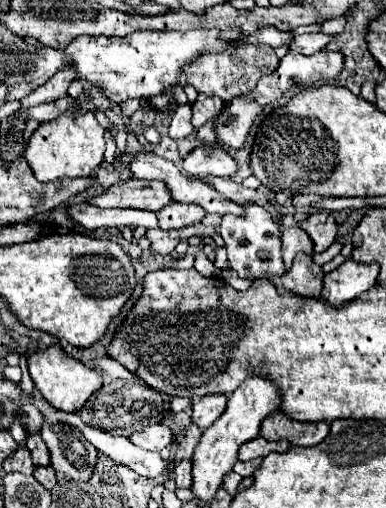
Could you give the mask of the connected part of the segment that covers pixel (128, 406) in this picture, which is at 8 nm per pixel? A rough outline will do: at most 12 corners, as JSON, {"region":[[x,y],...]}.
{"region":[[138,378],[110,380],[80,416],[128,438],[164,422],[168,400]]}

